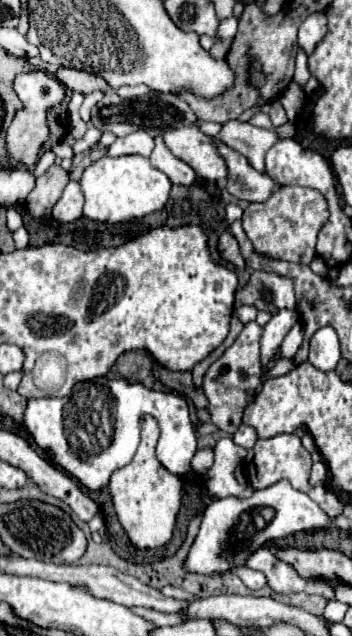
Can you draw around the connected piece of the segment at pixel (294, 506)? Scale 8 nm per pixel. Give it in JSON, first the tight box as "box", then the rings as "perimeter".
{"box":[182,480,330,576],"perimeter":[[[280,480],[264,490],[254,490],[248,498],[222,498],[214,500],[206,510],[194,544],[188,550],[188,556],[182,564],[184,572],[202,574],[202,576],[224,576],[234,568],[244,566],[248,556],[256,552],[270,540],[286,538],[300,530],[324,528],[330,522],[320,506],[304,492],[298,492]]]}

